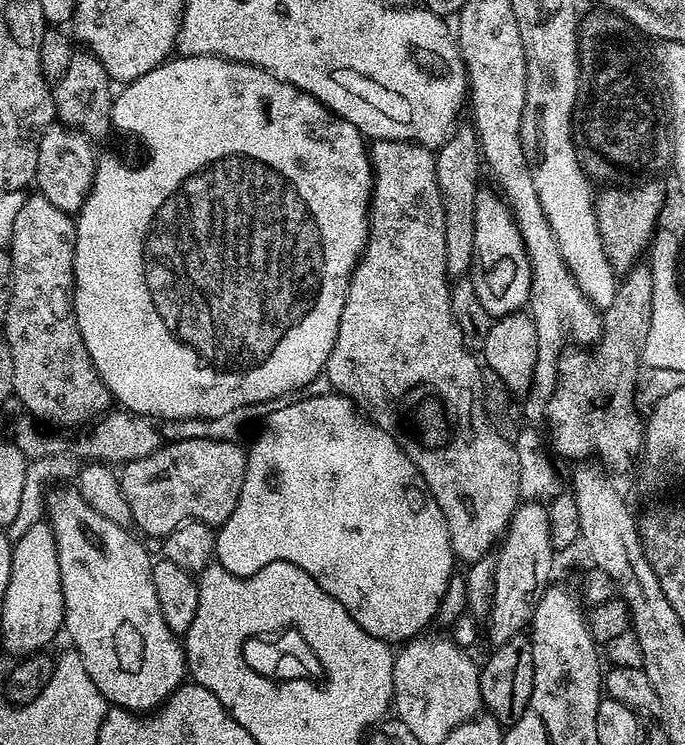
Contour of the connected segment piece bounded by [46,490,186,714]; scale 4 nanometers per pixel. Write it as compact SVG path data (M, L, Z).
M49 491L46 496L46 520L50 525L54 538L56 539L56 557L58 558L58 570L60 571L60 582L62 584L62 598L64 599L64 627L72 639L71 647L82 658L86 666L86 674L94 678L94 686L104 696L109 705L118 708L127 708L129 712L137 714L148 714L160 707L167 700L173 690L180 687L186 680L186 657L184 645L172 633L170 626L166 626L166 618L162 618L162 609L158 607L158 594L154 594L154 582L152 581L153 557L148 557L148 552L135 540L129 529L110 522L110 518L102 518L98 510L90 510L90 506L79 494L63 496L60 492Z

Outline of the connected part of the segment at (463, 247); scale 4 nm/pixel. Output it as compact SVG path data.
M464 122L453 131L452 135L435 149L436 177L438 190L444 207L446 222L446 266L449 277L460 278L471 269L474 254L474 206L476 205L476 184L482 172L480 139L476 137L475 127Z

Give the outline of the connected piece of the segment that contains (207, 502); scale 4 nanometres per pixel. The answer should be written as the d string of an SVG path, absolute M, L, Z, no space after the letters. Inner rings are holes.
M194 438L190 441L174 441L165 443L148 457L138 458L123 465L118 479L122 486L122 494L130 506L132 523L141 528L148 536L163 538L170 534L185 520L200 520L203 524L219 526L234 514L238 506L238 498L244 481L244 471L248 457L245 449L239 448L237 441L207 440Z

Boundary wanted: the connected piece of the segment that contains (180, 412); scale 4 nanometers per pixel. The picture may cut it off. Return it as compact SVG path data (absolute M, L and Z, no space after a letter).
M220 56L169 58L154 70L150 70L150 74L142 74L142 78L132 80L119 90L121 92L117 91L112 101L111 127L113 129L116 127L118 131L125 132L128 136L137 136L148 147L148 161L141 168L127 168L118 157L101 155L96 161L96 173L92 179L92 188L88 191L88 197L84 199L84 205L75 217L74 278L76 284L72 288L72 308L76 312L76 325L82 334L82 342L90 354L92 365L96 368L96 372L102 378L104 385L108 387L108 391L112 393L113 401L117 405L123 406L130 413L136 413L137 416L159 418L161 421L190 419L192 417L214 419L232 410L238 410L239 407L287 397L287 392L292 392L295 388L310 383L316 375L319 377L323 373L324 365L328 363L330 358L330 350L334 346L334 338L338 334L338 322L342 318L342 306L346 306L348 277L355 270L356 263L360 261L360 254L368 240L368 205L372 198L374 177L365 137L352 123L344 120L341 116L337 116L335 112L331 112L315 96L306 94L301 88L295 88L292 84L276 80L269 72L261 68L255 68L237 60L223 60Z

